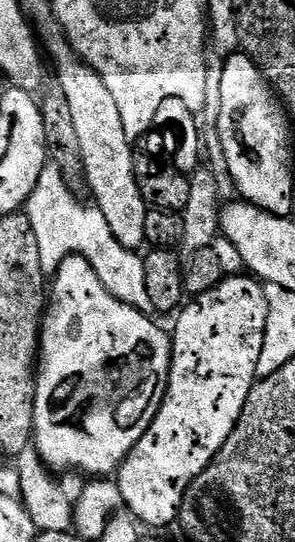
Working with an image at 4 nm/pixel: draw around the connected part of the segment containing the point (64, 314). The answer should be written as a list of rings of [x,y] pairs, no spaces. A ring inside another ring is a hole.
[[[82,254],[68,255],[62,261],[50,283],[50,298],[39,336],[44,364],[39,364],[35,376],[32,427],[34,450],[53,472],[79,471],[88,477],[111,476],[119,472],[124,458],[146,433],[160,412],[172,368],[169,332],[164,332],[156,321],[153,316],[145,315],[112,296]]]

